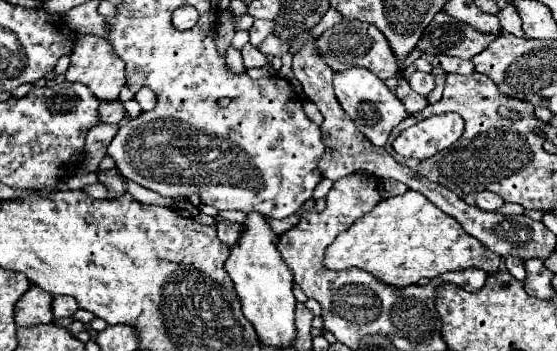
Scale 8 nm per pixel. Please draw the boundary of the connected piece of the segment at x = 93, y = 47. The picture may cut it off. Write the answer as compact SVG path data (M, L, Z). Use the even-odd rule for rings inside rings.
M77 36L73 54L71 54L71 64L69 64L65 78L67 82L81 82L87 88L91 88L95 98L101 102L113 102L119 98L119 92L125 84L125 64L123 60L119 60L119 56L115 56L111 44L107 44L105 38Z

